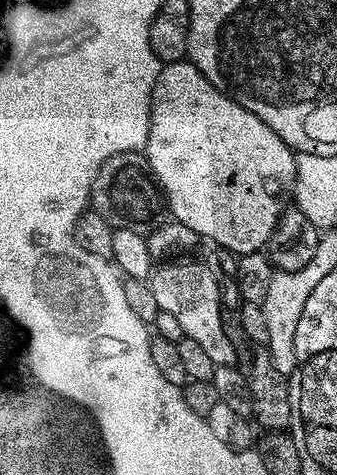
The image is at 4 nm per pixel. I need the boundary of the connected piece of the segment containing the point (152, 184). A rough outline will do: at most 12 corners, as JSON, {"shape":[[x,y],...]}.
{"shape":[[142,152],[101,163],[90,208],[116,229],[150,231],[165,198]]}

